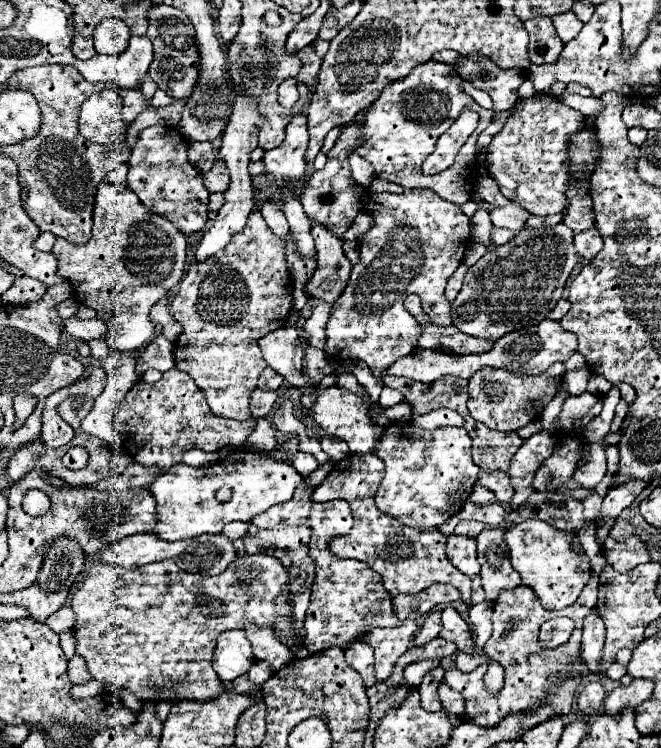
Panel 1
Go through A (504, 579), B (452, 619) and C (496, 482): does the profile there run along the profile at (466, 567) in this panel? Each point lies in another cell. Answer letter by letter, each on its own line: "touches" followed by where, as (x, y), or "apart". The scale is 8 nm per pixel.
A: touches (477, 557)
B: apart
C: apart

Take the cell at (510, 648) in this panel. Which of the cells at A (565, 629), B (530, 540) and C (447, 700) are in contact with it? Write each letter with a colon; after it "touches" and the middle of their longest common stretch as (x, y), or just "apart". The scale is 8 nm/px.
A: touches (553, 618)
B: touches (555, 609)
C: touches (460, 694)

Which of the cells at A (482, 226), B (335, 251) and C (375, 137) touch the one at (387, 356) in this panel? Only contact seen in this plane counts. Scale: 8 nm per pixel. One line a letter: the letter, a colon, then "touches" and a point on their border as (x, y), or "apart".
A: touches (470, 229)
B: touches (345, 286)
C: touches (435, 193)

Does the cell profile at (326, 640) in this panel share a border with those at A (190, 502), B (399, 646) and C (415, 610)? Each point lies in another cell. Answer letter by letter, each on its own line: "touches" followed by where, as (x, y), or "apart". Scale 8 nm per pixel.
A: touches (277, 503)
B: touches (381, 627)
C: touches (395, 610)

